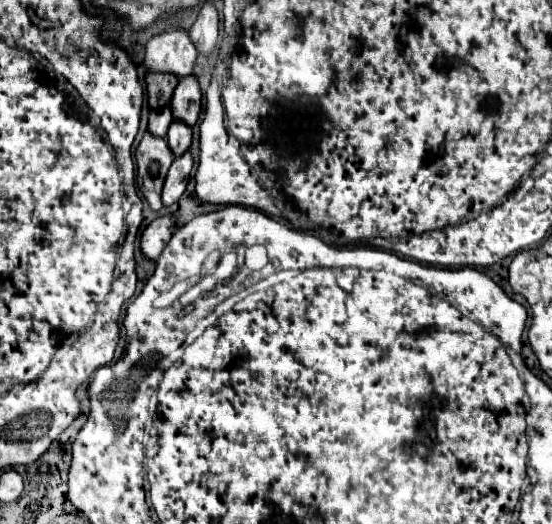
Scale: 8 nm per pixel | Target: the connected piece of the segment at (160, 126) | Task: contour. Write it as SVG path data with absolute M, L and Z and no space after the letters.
M165 107L161 113L151 113L149 115L149 127L147 127L147 131L151 135L155 135L155 137L165 137L171 121L173 121L173 115L169 113L169 107Z

